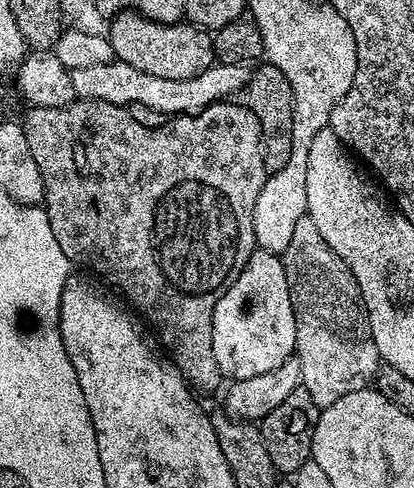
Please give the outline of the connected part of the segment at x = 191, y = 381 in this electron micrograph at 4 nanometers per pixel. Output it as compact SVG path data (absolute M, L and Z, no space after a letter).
M78 99L71 102L69 107L31 106L29 110L26 119L24 118L28 149L32 149L32 157L36 157L36 165L44 181L42 203L52 225L52 234L55 235L60 249L64 249L64 257L68 257L71 264L78 266L79 263L80 266L95 271L99 275L97 276L99 280L107 279L112 286L119 287L126 294L125 302L149 324L170 362L178 368L178 372L183 375L191 389L201 393L214 391L218 386L221 388L224 376L220 373L220 365L216 365L216 357L212 353L212 313L216 309L216 301L224 297L232 281L240 277L244 265L248 265L248 261L255 253L252 217L256 209L256 197L260 197L260 189L264 189L264 181L268 174L266 163L262 159L262 126L260 121L256 121L256 113L242 106L241 102L223 101L205 107L202 111L196 111L193 115L167 118L159 127L145 127L133 115L135 114L133 110L99 99Z

